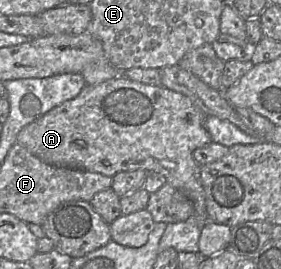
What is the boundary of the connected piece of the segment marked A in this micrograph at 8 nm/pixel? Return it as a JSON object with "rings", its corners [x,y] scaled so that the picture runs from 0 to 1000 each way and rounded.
{"rings":[[[420,283],[302,320],[267,364],[85,472],[57,528],[189,617],[388,658],[477,632],[569,643],[687,751],[694,799],[740,818],[712,613],[687,584],[690,558],[754,528],[722,461],[730,435],[637,342]]]}

